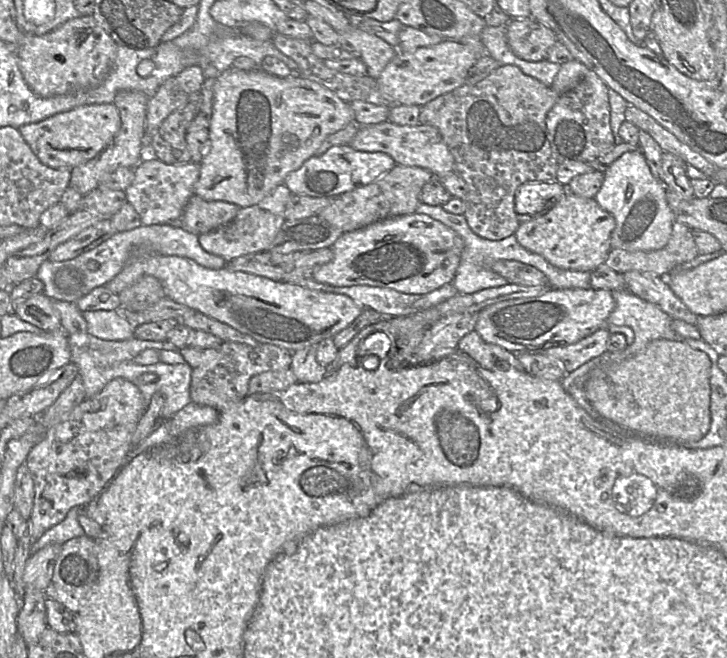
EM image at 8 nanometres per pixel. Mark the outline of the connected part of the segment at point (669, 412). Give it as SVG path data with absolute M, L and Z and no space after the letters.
M657 339L638 354L597 367L586 383L587 397L601 419L662 444L702 439L711 425L711 360L684 341Z

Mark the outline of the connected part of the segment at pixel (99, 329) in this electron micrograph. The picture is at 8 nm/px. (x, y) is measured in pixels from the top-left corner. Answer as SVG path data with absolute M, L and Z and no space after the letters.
M119 310L84 311L87 322L87 333L110 341L120 341L134 338L134 325L120 315Z

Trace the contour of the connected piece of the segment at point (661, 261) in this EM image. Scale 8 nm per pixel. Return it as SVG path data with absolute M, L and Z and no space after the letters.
M674 221L672 233L667 244L658 250L629 251L611 248L604 262L618 273L641 271L658 276L666 276L685 262L698 255L692 229Z

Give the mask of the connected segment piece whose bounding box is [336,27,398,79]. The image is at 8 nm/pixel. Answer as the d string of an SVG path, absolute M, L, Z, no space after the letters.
M351 27L346 32L339 33L340 46L348 51L358 51L359 58L367 67L367 75L376 79L385 66L395 57L397 48L385 40L363 31L357 27Z

